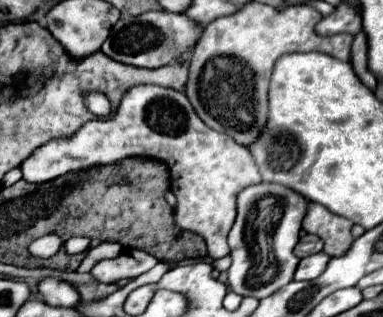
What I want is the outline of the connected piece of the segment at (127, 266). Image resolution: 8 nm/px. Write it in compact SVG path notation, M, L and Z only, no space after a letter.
M124 249L116 259L104 259L92 267L92 277L98 283L114 283L120 279L130 279L146 273L156 265L150 253L140 249Z

